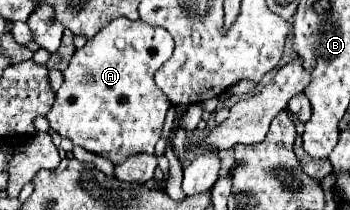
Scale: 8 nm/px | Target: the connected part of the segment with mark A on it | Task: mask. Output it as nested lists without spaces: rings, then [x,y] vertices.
[[[114,19],[106,29],[100,29],[94,37],[86,41],[84,47],[76,49],[70,65],[62,71],[64,83],[56,93],[54,105],[48,111],[46,119],[50,127],[62,135],[70,137],[74,145],[84,147],[90,153],[108,157],[112,163],[122,163],[128,155],[134,153],[154,153],[154,145],[160,139],[166,111],[170,107],[168,97],[154,85],[154,73],[170,59],[174,51],[172,35],[162,27],[146,25],[144,21]]]

